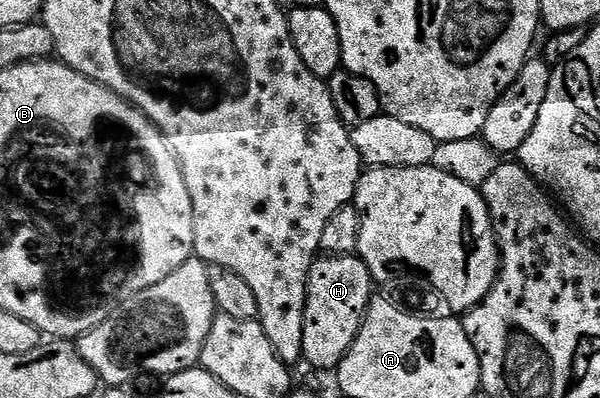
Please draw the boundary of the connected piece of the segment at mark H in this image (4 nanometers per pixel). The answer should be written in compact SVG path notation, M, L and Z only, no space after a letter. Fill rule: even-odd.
M321 255L309 272L303 319L303 357L317 369L336 370L355 343L375 296L367 263L357 255Z

